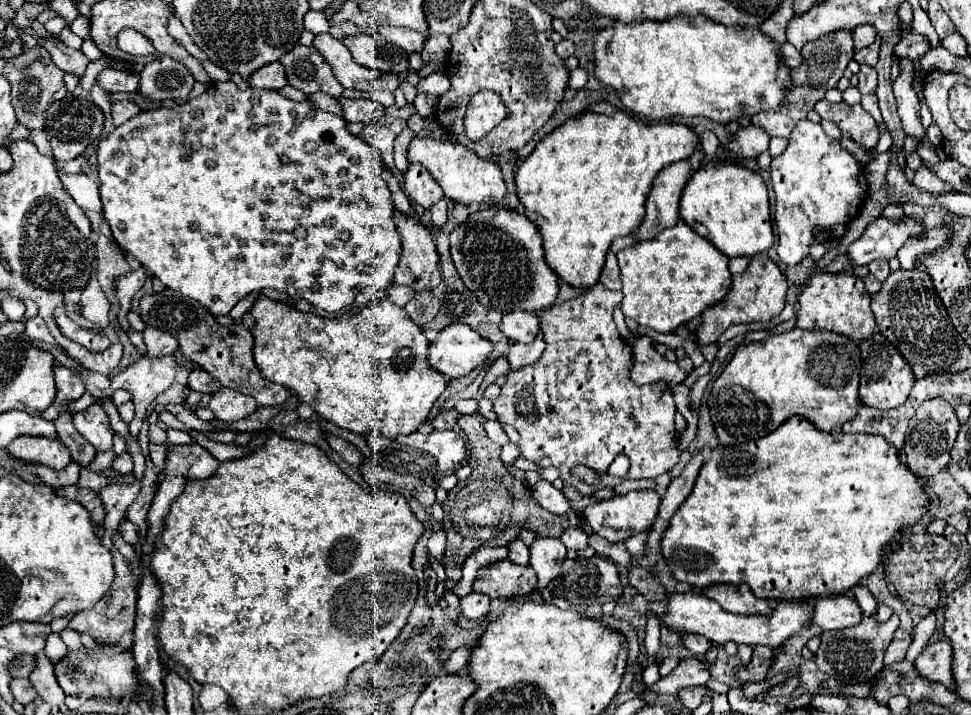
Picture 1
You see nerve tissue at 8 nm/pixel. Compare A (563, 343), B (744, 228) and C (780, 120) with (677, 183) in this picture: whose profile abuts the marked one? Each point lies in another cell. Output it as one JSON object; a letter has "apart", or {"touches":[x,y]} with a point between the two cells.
{"A":"apart","B":{"touches":[680,194]},"C":"apart"}

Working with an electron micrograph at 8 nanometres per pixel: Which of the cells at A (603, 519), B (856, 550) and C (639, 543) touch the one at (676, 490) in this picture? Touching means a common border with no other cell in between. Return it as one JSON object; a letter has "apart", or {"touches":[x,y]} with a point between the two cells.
{"A":{"touches":[660,503]},"B":{"touches":[689,494]},"C":"apart"}

